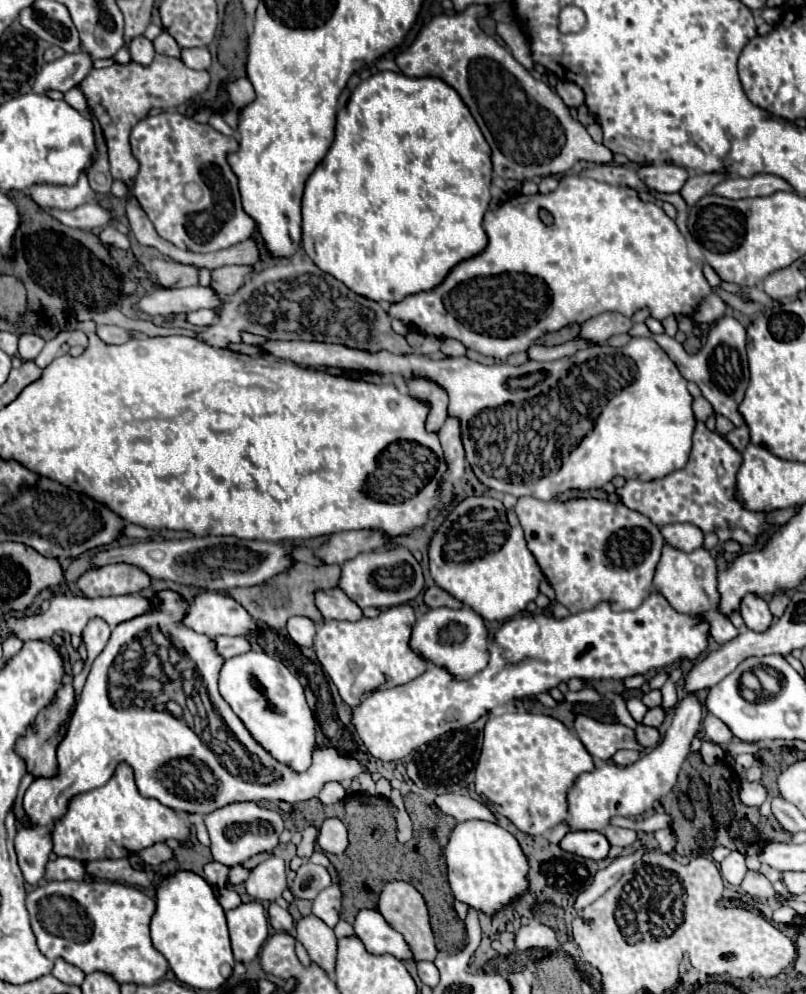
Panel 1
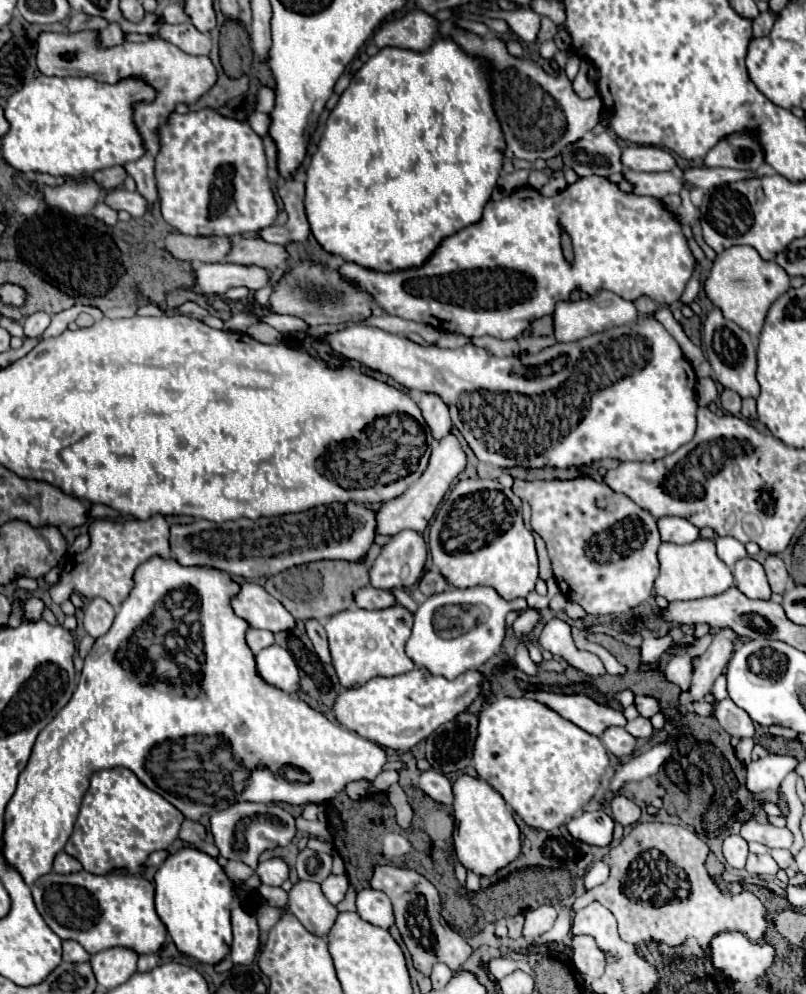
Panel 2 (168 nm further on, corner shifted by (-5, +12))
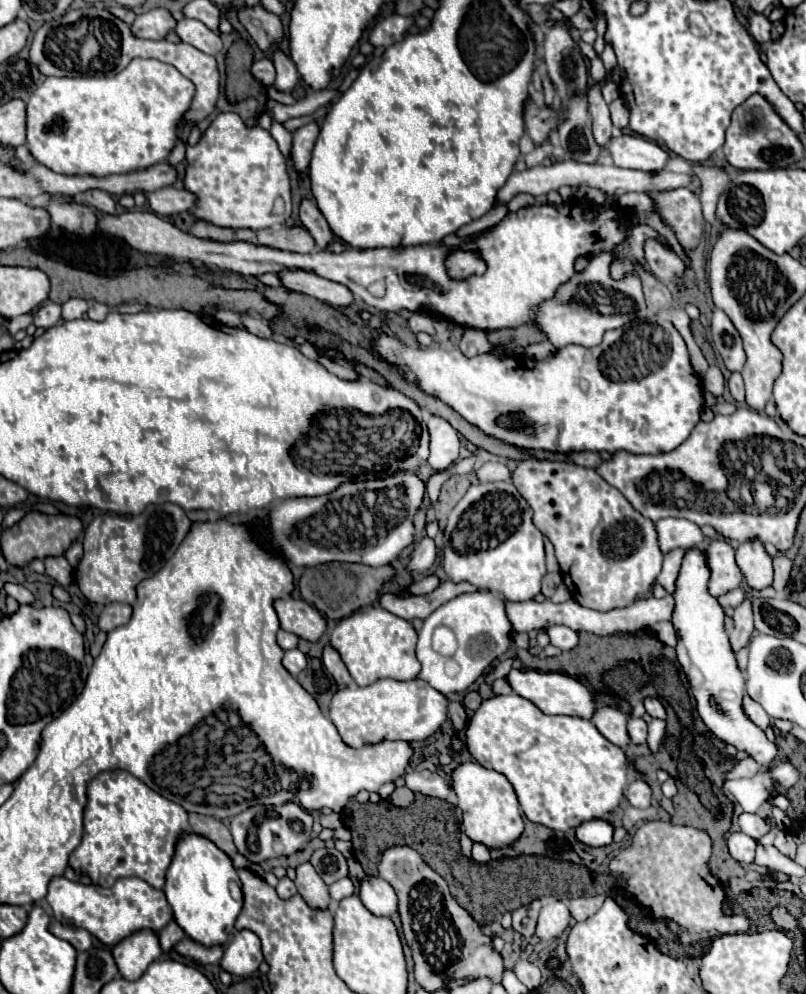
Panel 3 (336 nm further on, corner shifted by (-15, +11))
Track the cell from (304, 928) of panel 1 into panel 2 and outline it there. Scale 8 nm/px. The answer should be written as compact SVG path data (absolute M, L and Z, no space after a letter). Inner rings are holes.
M298 881L288 891L288 911L314 935L328 935L334 919L338 917L336 907L324 897L320 883Z

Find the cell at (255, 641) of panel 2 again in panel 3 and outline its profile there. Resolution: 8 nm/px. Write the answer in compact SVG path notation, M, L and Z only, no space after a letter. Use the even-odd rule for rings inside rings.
M278 630L276 642L278 642L278 646L280 646L282 650L292 650L292 648L296 648L296 644L298 644L298 636L296 636L296 634L290 634L290 632L286 632L286 630Z

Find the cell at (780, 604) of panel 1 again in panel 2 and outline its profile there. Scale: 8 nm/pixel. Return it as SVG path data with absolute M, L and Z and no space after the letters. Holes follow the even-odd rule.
M770 555L766 561L764 561L764 569L766 569L766 575L768 575L768 581L770 581L770 587L774 593L784 593L786 585L788 585L788 569L786 565L782 563L780 557L776 555Z

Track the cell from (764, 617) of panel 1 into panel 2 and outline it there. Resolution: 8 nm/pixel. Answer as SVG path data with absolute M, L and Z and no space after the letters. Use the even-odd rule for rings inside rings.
M744 557L740 561L736 561L734 565L734 579L736 579L736 587L750 599L770 599L770 585L764 573L764 567L752 559L752 557Z

